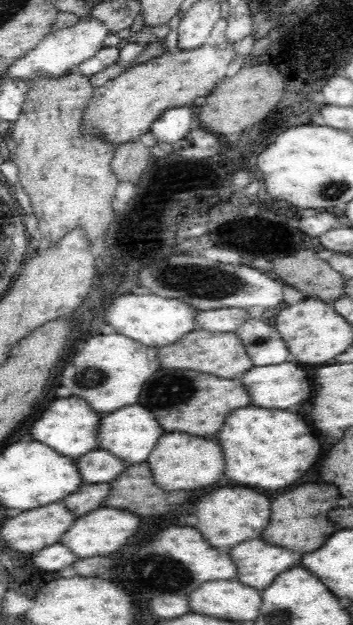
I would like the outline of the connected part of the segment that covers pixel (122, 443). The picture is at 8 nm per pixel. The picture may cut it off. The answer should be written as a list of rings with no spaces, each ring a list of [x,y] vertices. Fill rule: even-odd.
[[[140,404],[120,408],[118,412],[105,413],[100,418],[100,428],[98,428],[98,448],[104,449],[126,464],[140,464],[150,456],[150,450],[154,450],[158,438],[164,434],[160,422],[156,416],[146,410]],[[104,418],[104,420],[102,420]]]

